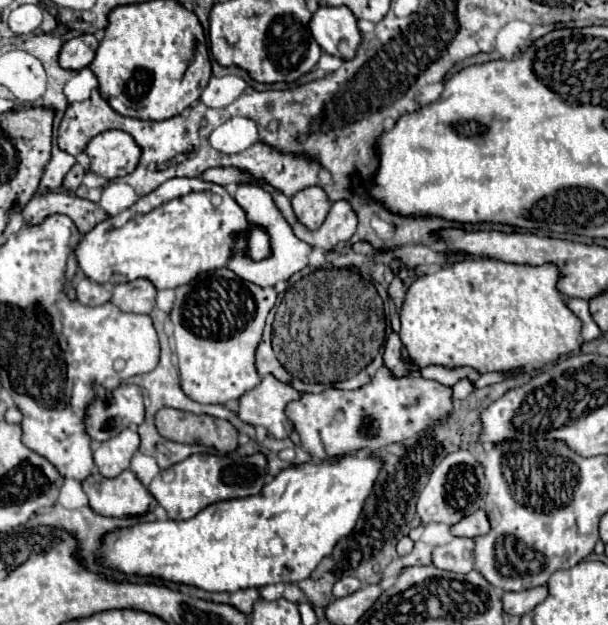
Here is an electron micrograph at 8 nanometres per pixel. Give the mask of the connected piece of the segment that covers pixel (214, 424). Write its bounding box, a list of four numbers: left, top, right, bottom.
[155,407,237,453]

